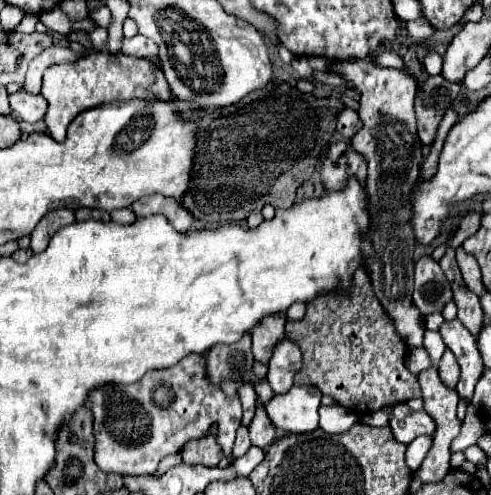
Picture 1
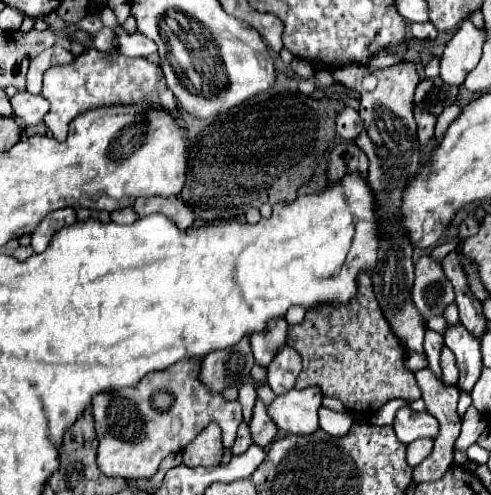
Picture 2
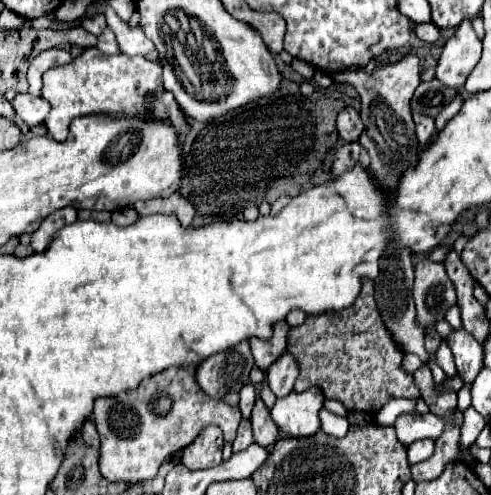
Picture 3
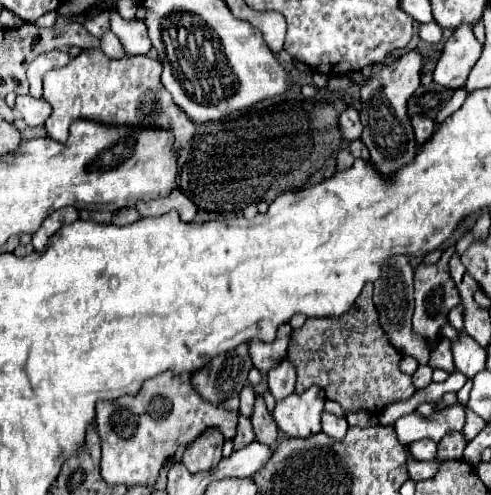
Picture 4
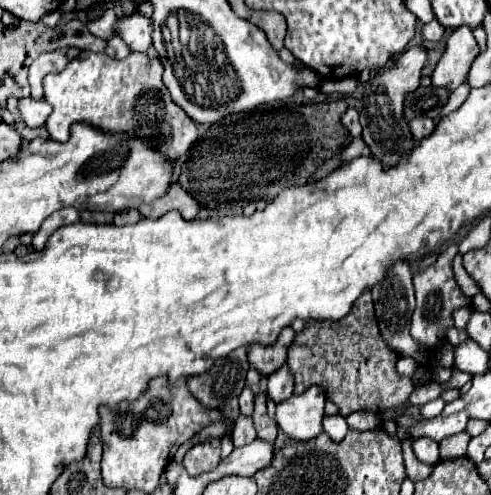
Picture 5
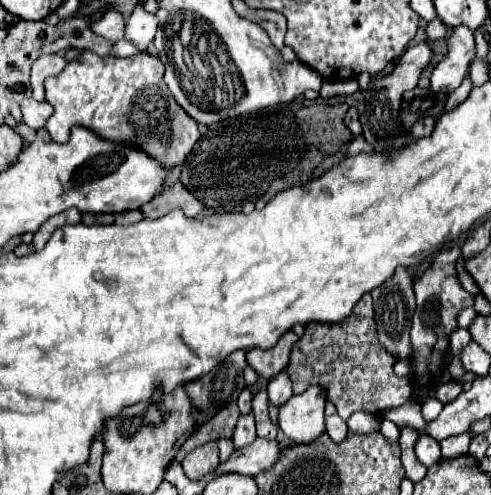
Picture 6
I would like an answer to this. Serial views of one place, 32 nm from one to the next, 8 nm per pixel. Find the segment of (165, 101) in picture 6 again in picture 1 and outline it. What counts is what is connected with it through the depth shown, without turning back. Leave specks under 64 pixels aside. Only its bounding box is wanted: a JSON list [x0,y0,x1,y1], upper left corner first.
[42,52,172,142]

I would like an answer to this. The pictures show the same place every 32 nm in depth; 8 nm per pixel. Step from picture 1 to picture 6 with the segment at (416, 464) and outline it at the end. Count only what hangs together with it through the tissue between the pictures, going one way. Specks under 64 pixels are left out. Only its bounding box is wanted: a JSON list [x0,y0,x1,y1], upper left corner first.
[414,434,440,466]

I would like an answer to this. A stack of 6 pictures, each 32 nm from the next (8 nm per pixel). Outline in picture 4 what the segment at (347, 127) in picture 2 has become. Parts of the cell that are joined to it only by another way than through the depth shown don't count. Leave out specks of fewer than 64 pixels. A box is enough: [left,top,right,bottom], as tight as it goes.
[338,107,362,140]

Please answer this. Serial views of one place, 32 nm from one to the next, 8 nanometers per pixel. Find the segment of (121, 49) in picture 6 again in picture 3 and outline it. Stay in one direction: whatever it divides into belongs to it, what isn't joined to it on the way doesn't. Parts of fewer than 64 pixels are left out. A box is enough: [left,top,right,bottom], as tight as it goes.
[96,28,120,56]

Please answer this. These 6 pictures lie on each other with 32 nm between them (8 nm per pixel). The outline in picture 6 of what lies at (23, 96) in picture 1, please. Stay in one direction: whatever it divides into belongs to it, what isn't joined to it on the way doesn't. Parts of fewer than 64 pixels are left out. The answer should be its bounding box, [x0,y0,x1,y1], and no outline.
[20,98,52,128]

